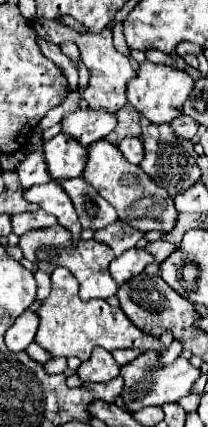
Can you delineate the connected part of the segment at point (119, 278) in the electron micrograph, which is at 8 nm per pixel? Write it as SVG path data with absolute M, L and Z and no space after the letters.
M131 248L127 252L123 252L121 256L117 256L111 264L109 264L109 270L111 270L111 278L115 278L115 282L121 286L123 282L129 282L133 276L141 274L145 270L147 264L151 264L153 258L145 252L145 250L139 250L139 248Z

